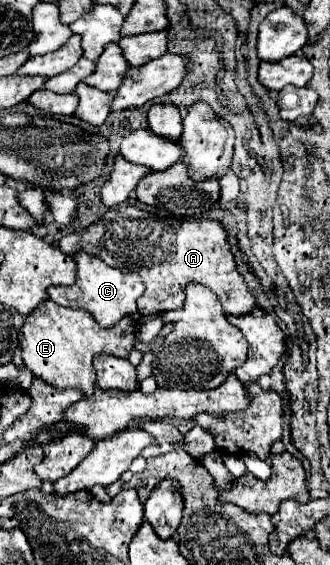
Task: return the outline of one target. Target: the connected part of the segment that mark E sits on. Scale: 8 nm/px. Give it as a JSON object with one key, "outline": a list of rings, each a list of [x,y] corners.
{"outline":[[[48,299],[40,305],[40,309],[24,319],[18,339],[24,365],[36,377],[54,389],[78,389],[86,397],[92,397],[96,387],[96,369],[92,365],[94,357],[128,357],[134,349],[134,329],[136,325],[132,317],[124,317],[118,325],[114,325],[114,329],[102,329],[84,309],[68,309]]]}

